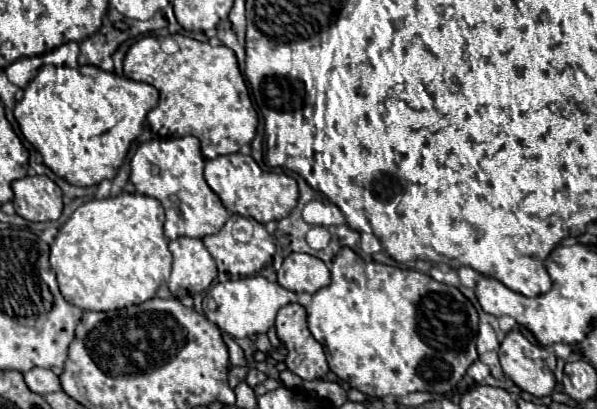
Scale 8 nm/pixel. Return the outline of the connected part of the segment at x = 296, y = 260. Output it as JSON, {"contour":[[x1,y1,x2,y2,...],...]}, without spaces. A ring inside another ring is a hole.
{"contour":[[289,254,283,260,281,270,277,272,277,282,293,292,309,292,325,288,331,282,331,274,327,266,309,254]]}

